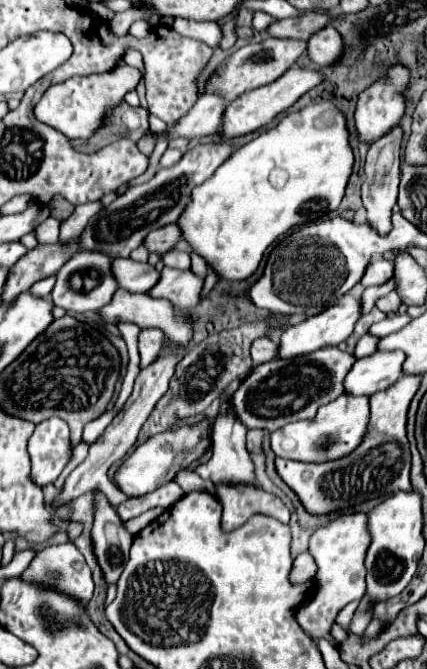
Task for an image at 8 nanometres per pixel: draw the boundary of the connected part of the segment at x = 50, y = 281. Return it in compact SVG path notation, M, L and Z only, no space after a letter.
M46 277L46 279L42 279L42 281L36 281L36 283L28 289L28 293L32 293L34 297L48 297L54 283L56 283L54 277Z

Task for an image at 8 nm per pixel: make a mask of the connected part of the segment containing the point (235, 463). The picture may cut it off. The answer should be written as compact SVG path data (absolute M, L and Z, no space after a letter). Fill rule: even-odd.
M232 393L226 395L226 399L220 405L218 417L214 421L214 447L212 447L212 457L206 463L196 465L196 473L202 479L208 479L212 483L216 481L236 481L236 483L254 483L254 465L250 461L250 455L246 451L246 427L238 419L234 407L232 407Z

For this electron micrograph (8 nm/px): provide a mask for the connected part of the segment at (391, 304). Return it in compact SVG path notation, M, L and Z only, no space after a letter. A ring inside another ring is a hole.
M390 291L386 297L380 297L378 301L376 301L376 307L380 309L380 311L384 311L384 313L392 313L392 311L396 311L398 307L400 307L400 297L394 293L394 291Z

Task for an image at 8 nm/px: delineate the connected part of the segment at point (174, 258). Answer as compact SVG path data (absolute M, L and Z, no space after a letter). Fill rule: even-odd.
M168 251L162 255L162 261L166 267L174 267L174 269L190 269L190 255L182 253L182 251Z

